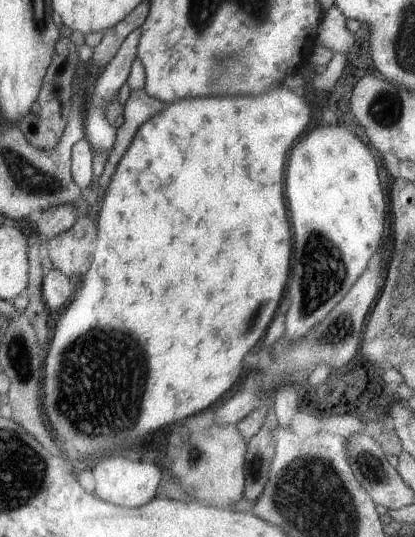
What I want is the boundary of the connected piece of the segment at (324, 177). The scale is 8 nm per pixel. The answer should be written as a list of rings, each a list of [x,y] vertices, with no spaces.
[[[318,126],[304,135],[290,150],[286,164],[286,202],[292,222],[292,274],[288,280],[290,308],[286,316],[288,341],[301,339],[317,325],[345,296],[378,252],[384,234],[386,198],[380,191],[378,164],[368,146],[346,126]]]

